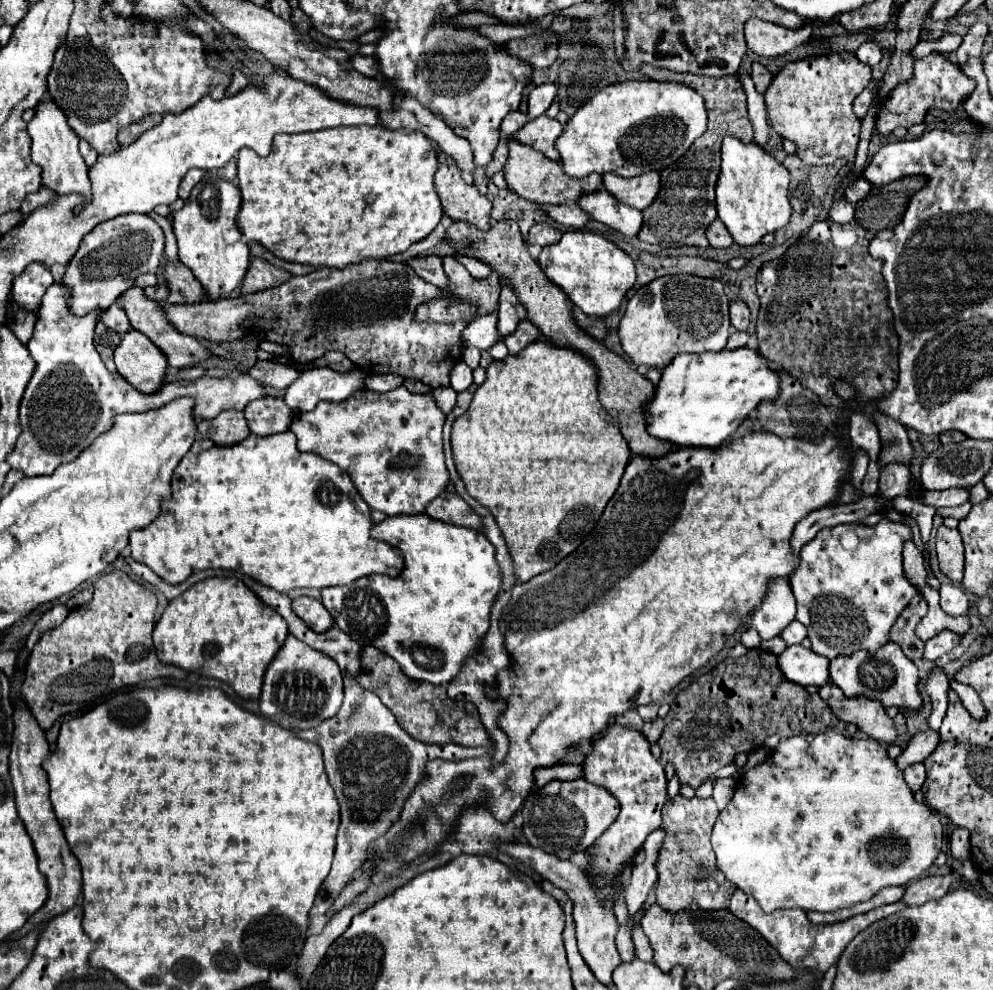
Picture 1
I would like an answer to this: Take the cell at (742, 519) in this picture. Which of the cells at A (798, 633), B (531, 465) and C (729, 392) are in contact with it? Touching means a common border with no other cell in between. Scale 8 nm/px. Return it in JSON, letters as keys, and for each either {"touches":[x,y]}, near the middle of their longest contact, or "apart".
{"A":"apart","B":{"touches":[588,533]},"C":{"touches":[707,447]}}

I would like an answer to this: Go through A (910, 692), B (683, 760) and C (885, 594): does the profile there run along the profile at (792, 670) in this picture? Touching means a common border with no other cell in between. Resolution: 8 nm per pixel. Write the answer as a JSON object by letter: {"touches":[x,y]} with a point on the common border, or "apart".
{"A":{"touches":[828,671]},"B":{"touches":[787,678]},"C":{"touches":[819,654]}}

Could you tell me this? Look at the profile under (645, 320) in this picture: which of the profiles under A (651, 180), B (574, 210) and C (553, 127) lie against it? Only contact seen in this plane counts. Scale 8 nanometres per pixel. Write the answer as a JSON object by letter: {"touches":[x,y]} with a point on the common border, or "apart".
{"A":"apart","B":"apart","C":"apart"}

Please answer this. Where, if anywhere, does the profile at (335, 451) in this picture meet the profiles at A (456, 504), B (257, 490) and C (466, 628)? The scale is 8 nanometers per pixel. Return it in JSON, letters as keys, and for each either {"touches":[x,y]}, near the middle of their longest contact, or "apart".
{"A":{"touches":[432,499]},"B":{"touches":[319,455]},"C":{"touches":[407,514]}}

